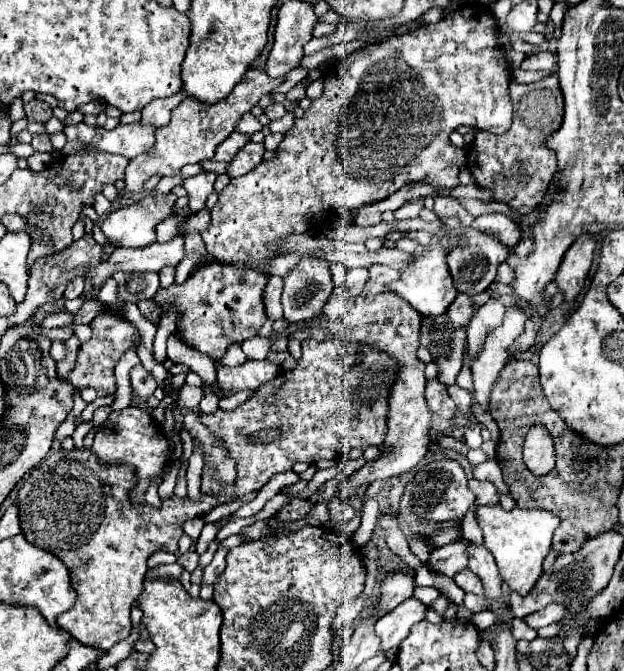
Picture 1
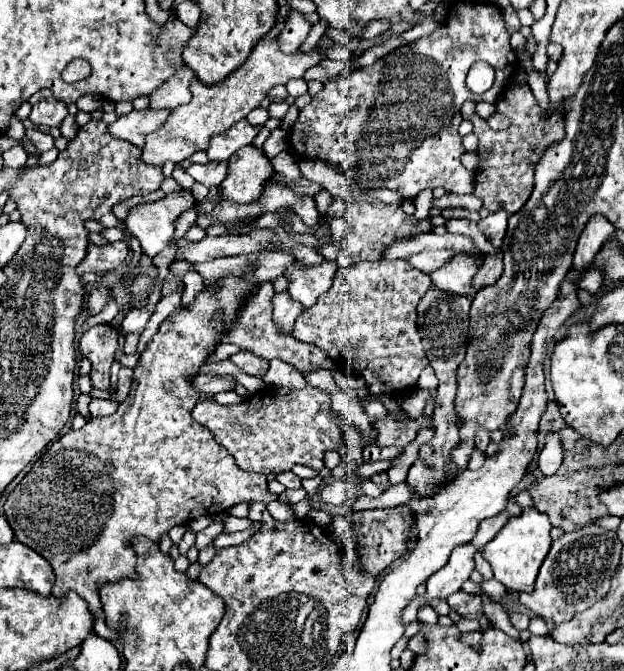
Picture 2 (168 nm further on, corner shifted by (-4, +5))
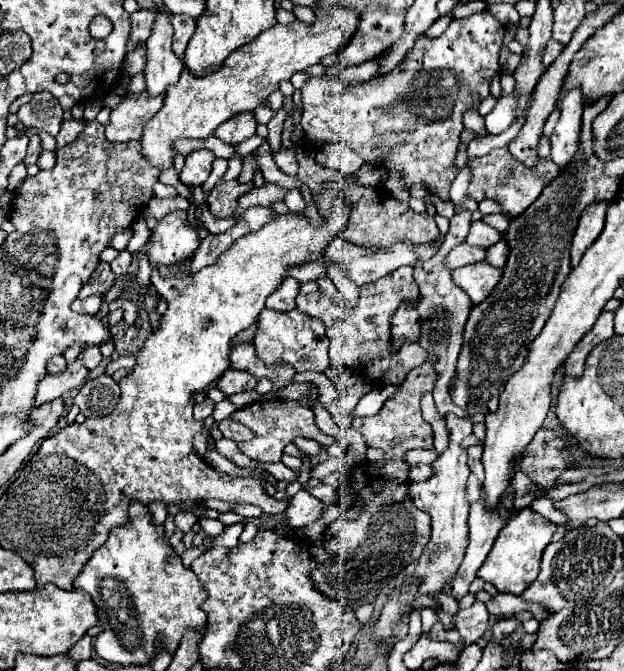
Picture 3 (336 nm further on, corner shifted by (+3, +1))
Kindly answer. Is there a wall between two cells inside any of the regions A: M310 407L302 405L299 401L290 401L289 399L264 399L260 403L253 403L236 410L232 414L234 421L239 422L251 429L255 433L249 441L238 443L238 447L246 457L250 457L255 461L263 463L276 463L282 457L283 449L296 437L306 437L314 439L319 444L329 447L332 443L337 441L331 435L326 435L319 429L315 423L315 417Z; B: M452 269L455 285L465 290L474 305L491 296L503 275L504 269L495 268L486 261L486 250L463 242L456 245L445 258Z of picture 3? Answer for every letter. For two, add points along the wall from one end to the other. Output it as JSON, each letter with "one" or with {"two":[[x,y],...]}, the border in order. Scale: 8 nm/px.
{"A":"one","B":{"two":[[485,260],[458,266],[452,270]]}}

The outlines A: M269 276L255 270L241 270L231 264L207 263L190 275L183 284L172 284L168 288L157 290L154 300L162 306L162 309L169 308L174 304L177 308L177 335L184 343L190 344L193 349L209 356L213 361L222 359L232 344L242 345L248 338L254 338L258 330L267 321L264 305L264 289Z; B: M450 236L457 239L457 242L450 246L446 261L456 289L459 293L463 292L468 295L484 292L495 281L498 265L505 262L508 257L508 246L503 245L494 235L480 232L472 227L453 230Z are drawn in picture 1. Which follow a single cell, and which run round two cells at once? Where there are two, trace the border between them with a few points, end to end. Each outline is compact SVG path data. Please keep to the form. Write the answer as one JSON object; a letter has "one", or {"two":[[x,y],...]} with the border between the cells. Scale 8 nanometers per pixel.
{"A":"one","B":"one"}

